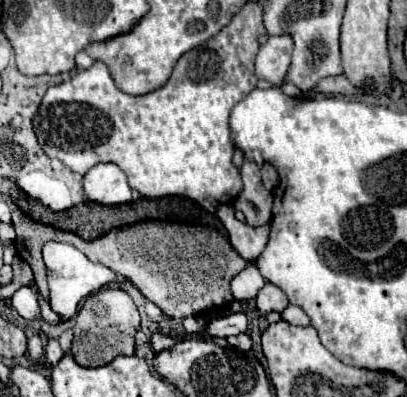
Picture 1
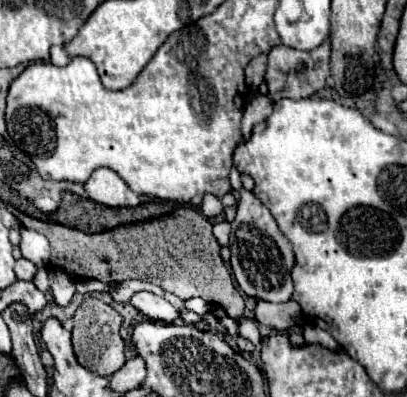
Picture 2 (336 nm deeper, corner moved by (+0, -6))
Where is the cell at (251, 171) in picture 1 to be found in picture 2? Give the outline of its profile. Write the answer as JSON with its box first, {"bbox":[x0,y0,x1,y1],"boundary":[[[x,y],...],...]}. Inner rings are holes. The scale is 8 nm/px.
{"bbox":[230,190,294,302],"boundary":[[[240,190],[242,198],[238,202],[236,218],[232,220],[230,234],[230,264],[238,286],[244,294],[268,302],[288,302],[292,298],[292,278],[290,270],[294,266],[294,254],[288,238],[280,232],[270,210],[248,190]]]}

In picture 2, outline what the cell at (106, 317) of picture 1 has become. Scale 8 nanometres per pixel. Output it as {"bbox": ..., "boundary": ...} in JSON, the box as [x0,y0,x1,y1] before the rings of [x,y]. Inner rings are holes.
{"bbox":[72,298,126,376],"boundary":[[[86,298],[86,302],[82,302],[82,306],[78,306],[78,310],[74,314],[72,346],[74,346],[78,362],[84,368],[88,368],[96,374],[102,374],[102,376],[112,376],[126,362],[124,340],[120,338],[120,326],[122,326],[124,318],[108,304],[104,304],[104,308],[98,298]]]}

